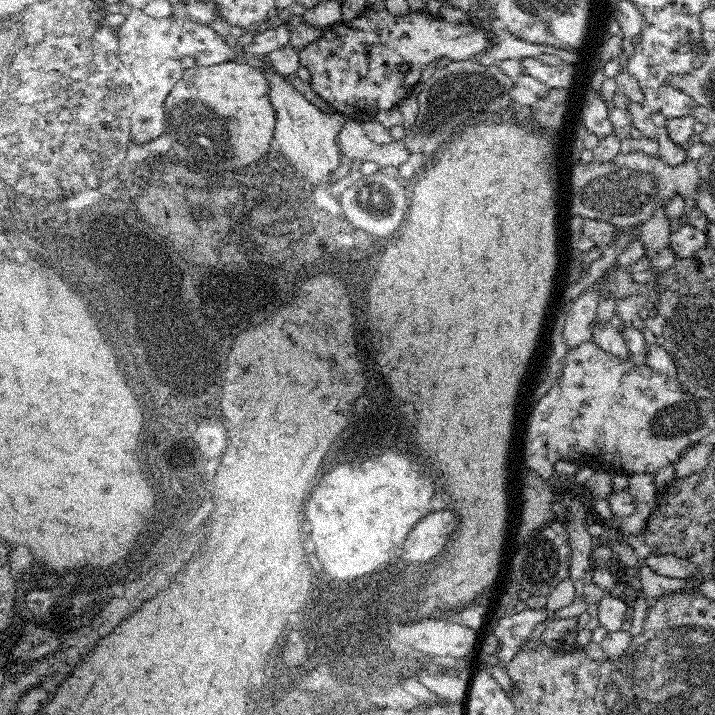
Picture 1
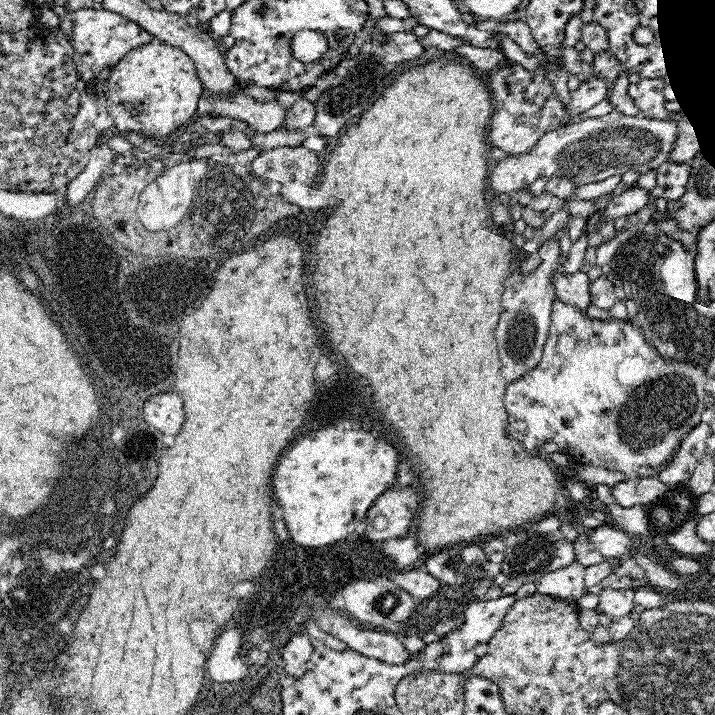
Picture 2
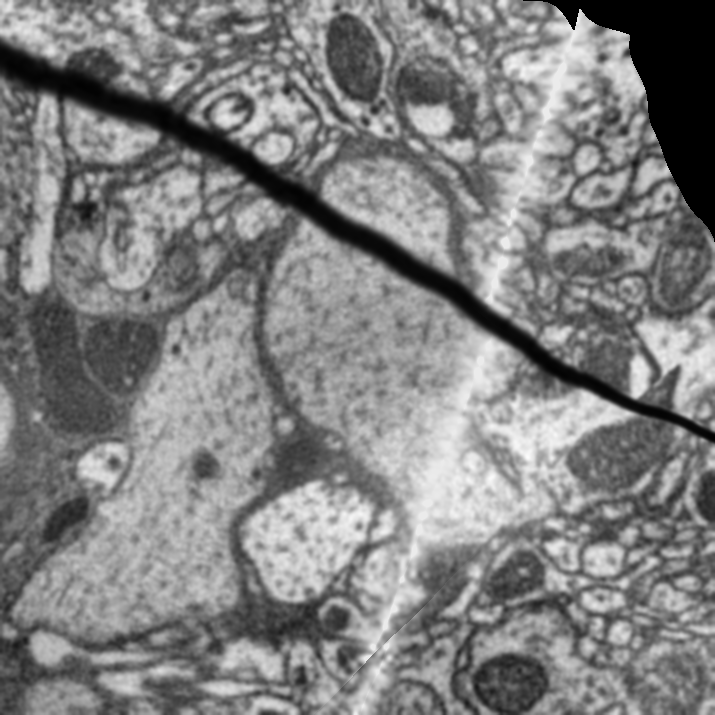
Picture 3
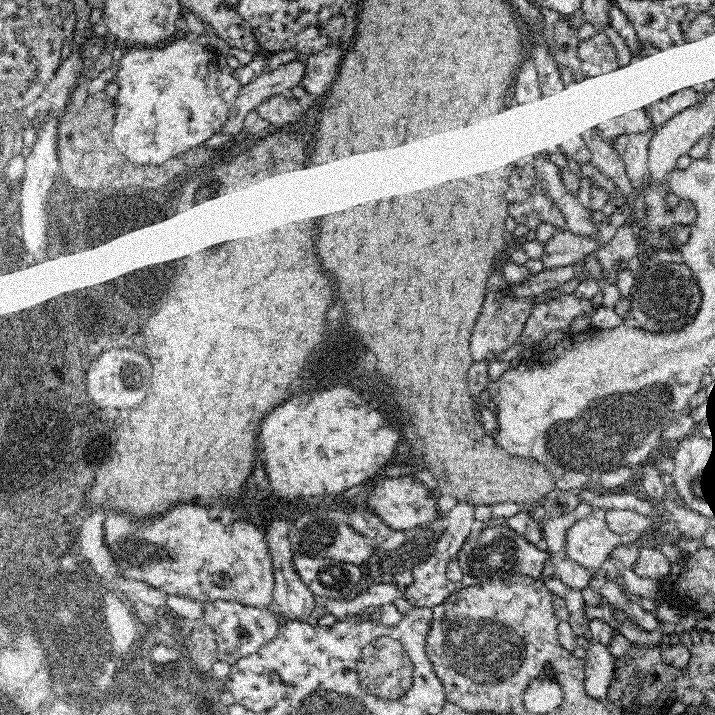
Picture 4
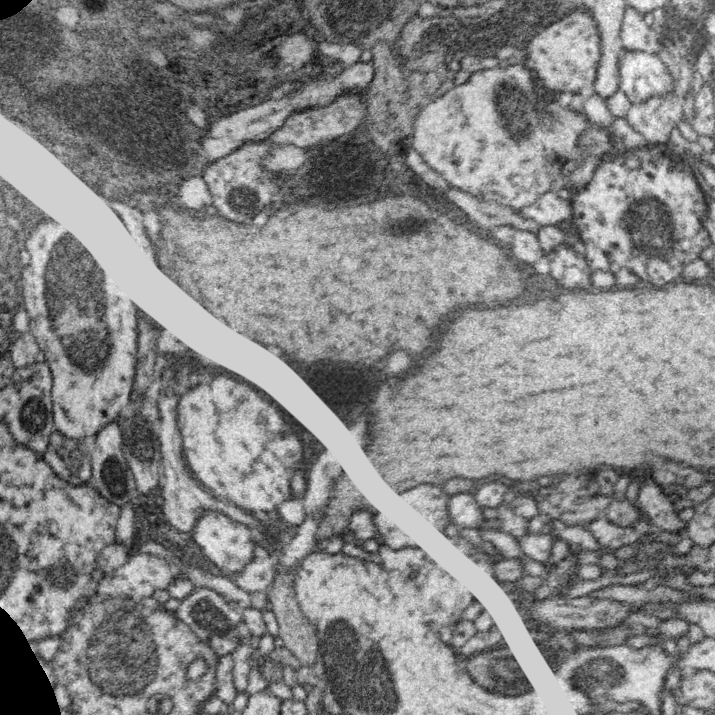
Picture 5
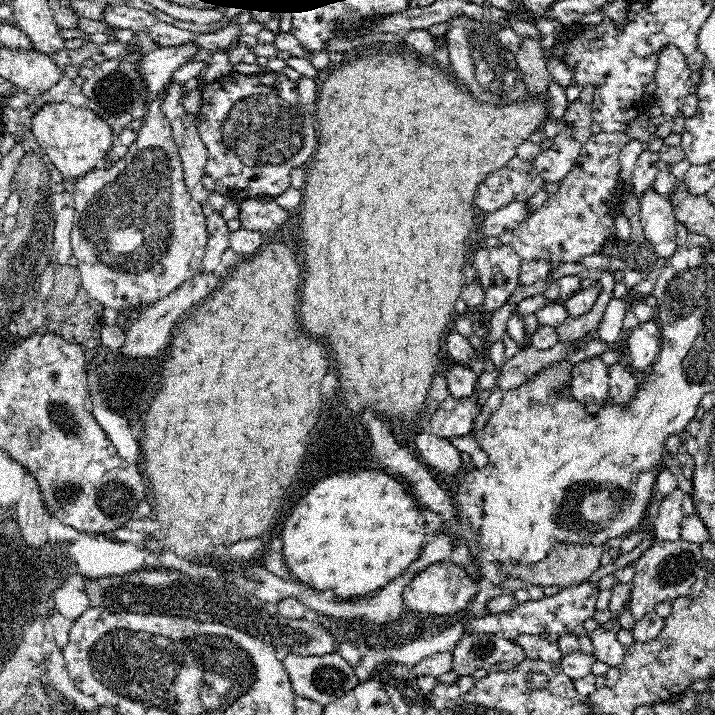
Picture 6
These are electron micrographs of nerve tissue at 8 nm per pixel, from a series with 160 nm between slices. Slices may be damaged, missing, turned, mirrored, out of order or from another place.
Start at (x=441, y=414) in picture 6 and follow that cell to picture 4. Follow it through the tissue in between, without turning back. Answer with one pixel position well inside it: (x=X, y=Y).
(x=498, y=329)

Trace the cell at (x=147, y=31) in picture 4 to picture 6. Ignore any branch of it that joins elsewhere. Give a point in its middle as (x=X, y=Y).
(x=74, y=139)

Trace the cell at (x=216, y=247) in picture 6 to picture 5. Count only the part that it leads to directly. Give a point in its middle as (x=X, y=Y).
(x=550, y=209)

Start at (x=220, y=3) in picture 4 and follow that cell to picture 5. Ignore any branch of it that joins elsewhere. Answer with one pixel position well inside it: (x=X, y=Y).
(x=609, y=8)

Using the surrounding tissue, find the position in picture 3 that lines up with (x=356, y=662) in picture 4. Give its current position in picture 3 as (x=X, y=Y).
(x=383, y=704)

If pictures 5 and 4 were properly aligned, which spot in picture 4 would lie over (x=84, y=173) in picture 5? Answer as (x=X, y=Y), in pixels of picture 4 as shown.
(x=53, y=524)

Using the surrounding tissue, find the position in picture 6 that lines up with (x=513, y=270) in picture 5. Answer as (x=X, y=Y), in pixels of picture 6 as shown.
(x=270, y=269)

